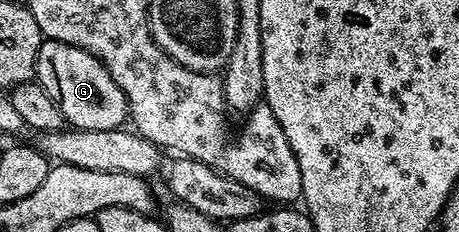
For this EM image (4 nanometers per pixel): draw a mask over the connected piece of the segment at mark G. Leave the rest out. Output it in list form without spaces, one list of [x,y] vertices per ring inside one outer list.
[[[41,41],[36,57],[35,81],[39,82],[40,87],[50,96],[50,100],[54,100],[69,127],[77,130],[118,130],[129,121],[128,101],[122,88],[114,84],[114,76],[110,76],[106,67],[88,50],[65,42]]]

